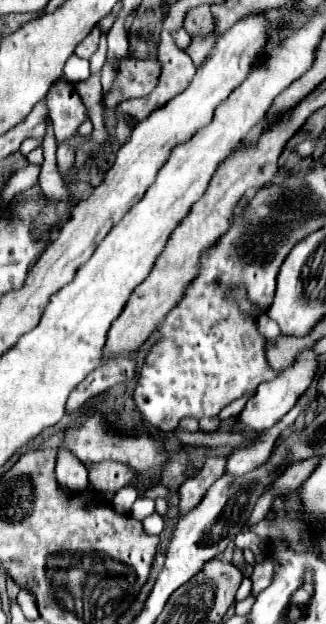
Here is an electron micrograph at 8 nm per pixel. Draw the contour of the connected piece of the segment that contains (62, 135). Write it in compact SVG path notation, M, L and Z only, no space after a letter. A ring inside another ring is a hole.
M66 84L50 88L48 108L50 108L50 120L54 124L56 142L72 138L78 126L84 120L88 120L88 106L84 106L82 98Z

